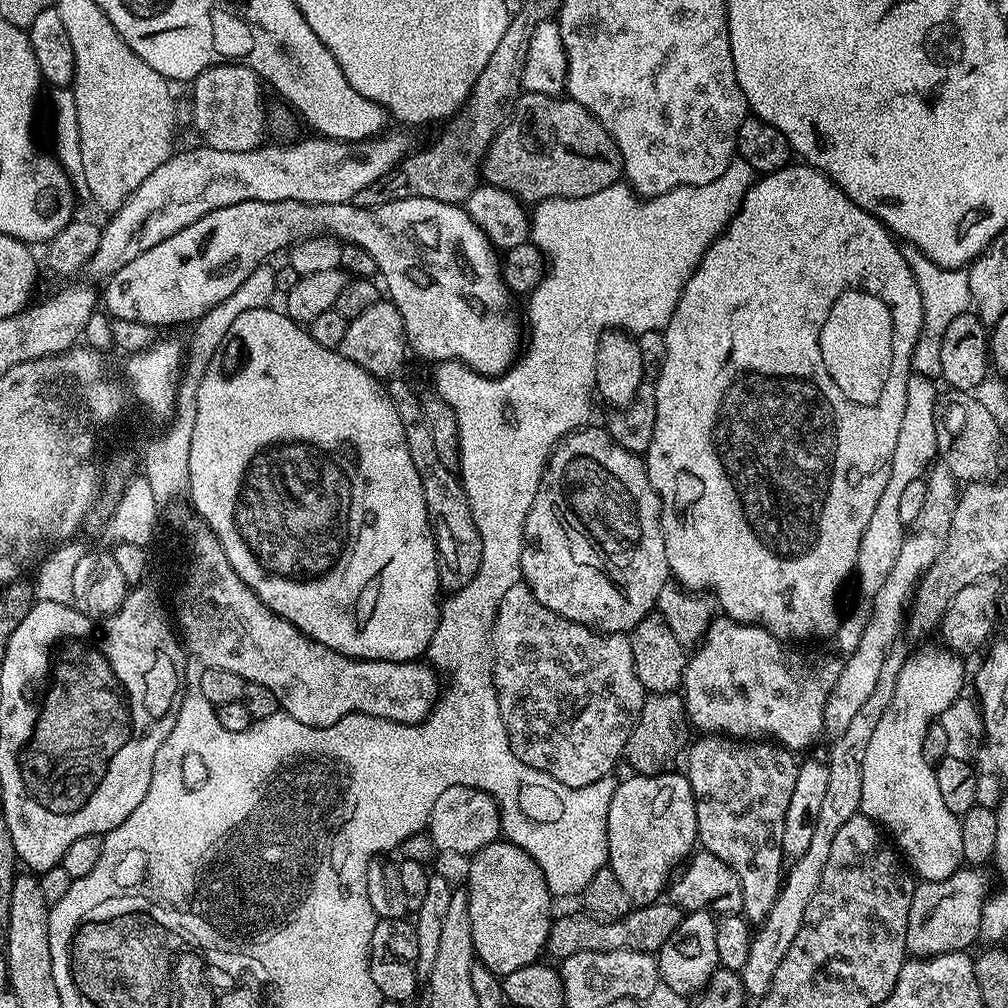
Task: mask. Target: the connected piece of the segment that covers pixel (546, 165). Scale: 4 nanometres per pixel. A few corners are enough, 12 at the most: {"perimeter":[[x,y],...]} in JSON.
{"perimeter":[[521,91],[482,180],[535,206],[624,171],[578,102]]}

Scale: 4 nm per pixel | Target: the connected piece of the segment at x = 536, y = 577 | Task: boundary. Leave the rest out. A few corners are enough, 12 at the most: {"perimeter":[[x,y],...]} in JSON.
{"perimeter":[[603,427],[524,523],[542,606],[628,634],[670,580],[660,495]]}

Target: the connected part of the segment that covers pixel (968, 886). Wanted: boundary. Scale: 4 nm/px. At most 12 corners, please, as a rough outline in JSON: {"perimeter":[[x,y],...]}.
{"perimeter":[[983,871],[915,885],[905,942],[913,957],[977,943],[990,888]]}

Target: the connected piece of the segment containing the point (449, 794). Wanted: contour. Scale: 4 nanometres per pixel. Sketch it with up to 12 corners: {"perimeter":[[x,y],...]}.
{"perimeter":[[450,786],[426,835],[437,853],[471,857],[501,839],[500,807],[482,790]]}

